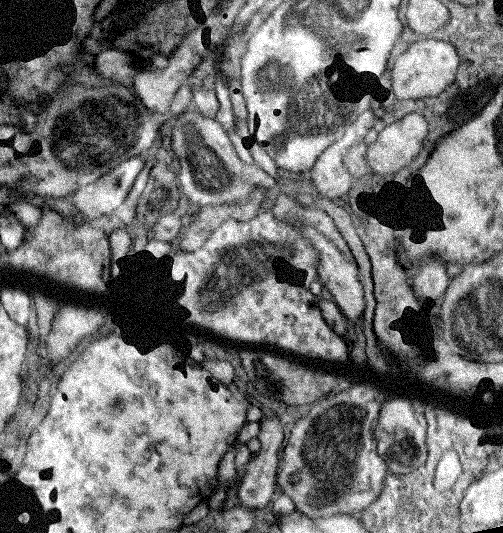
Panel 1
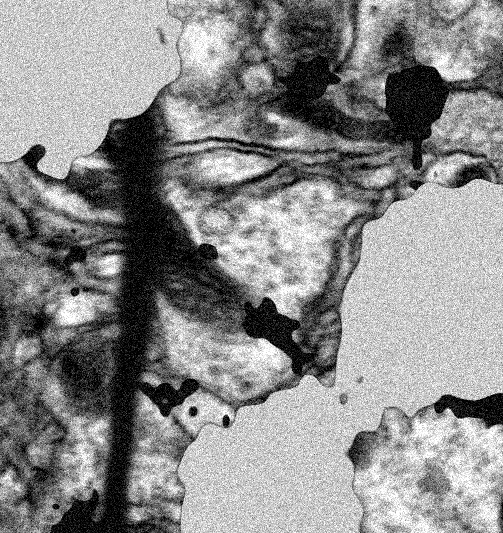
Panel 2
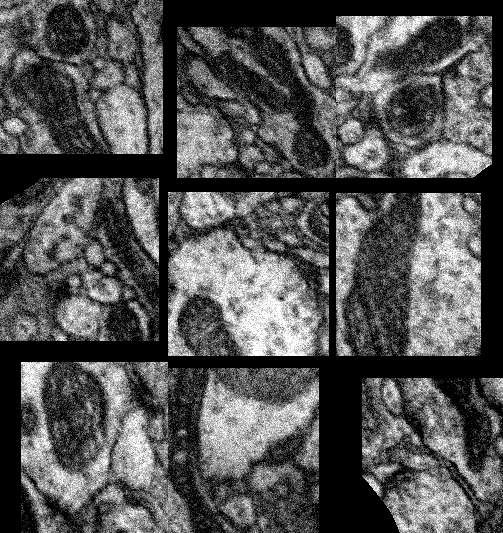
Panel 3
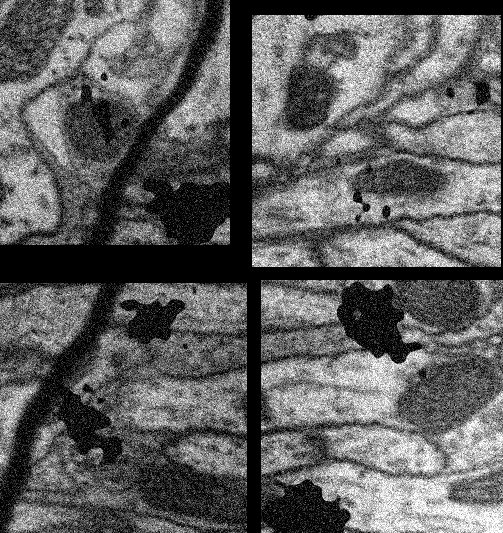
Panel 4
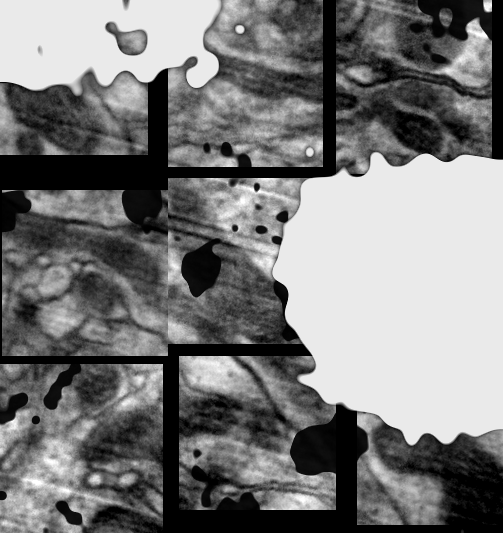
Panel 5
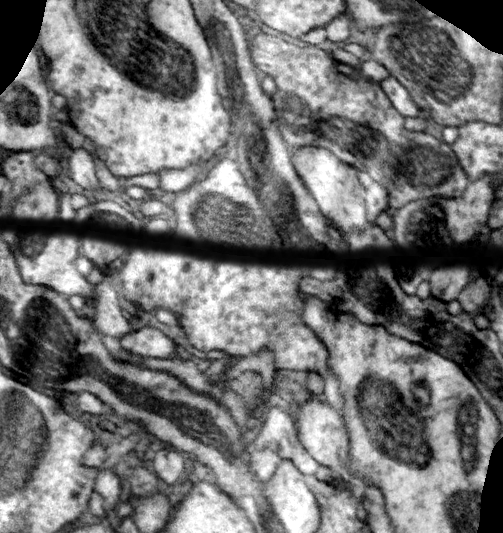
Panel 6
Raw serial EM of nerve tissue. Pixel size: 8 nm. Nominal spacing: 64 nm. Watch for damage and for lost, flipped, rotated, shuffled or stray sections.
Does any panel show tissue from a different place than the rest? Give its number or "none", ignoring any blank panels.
4

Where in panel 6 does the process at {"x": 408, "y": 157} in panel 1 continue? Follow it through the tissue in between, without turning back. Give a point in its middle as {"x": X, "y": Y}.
{"x": 289, "y": 497}

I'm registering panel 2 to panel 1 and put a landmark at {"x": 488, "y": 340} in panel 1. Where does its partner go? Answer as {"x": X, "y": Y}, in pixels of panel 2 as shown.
{"x": 328, "y": 39}

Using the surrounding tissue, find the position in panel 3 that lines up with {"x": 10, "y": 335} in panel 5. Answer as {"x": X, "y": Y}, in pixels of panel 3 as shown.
{"x": 30, "y": 298}

